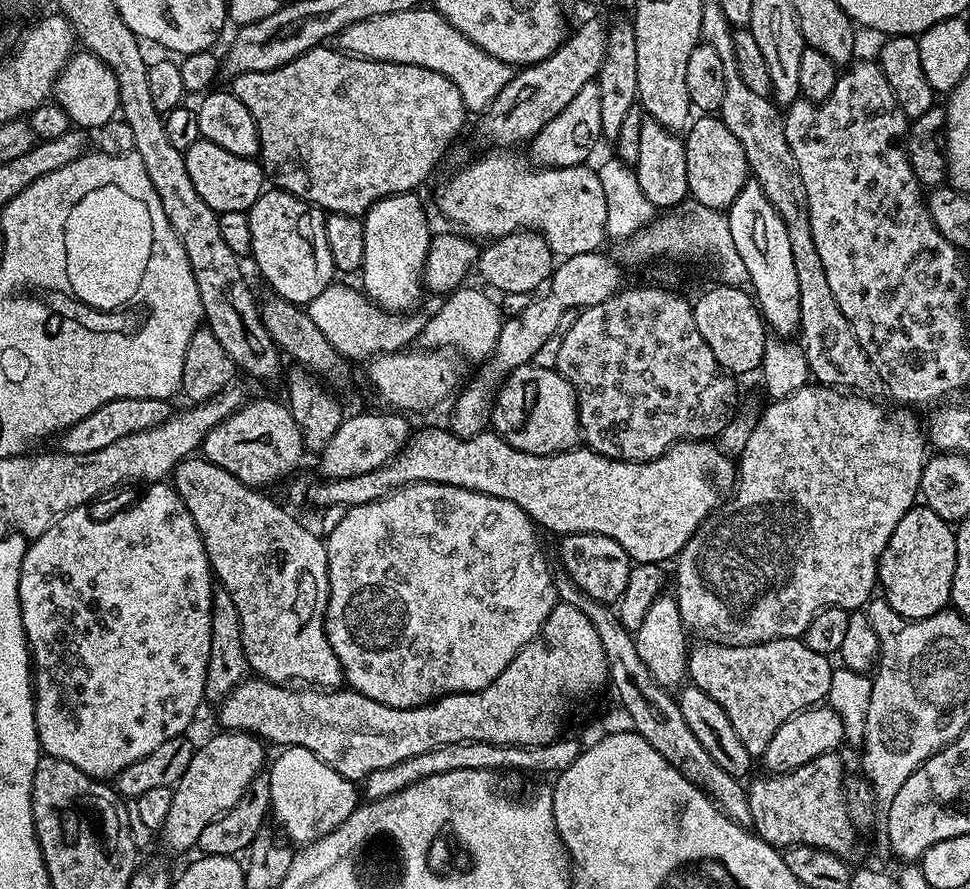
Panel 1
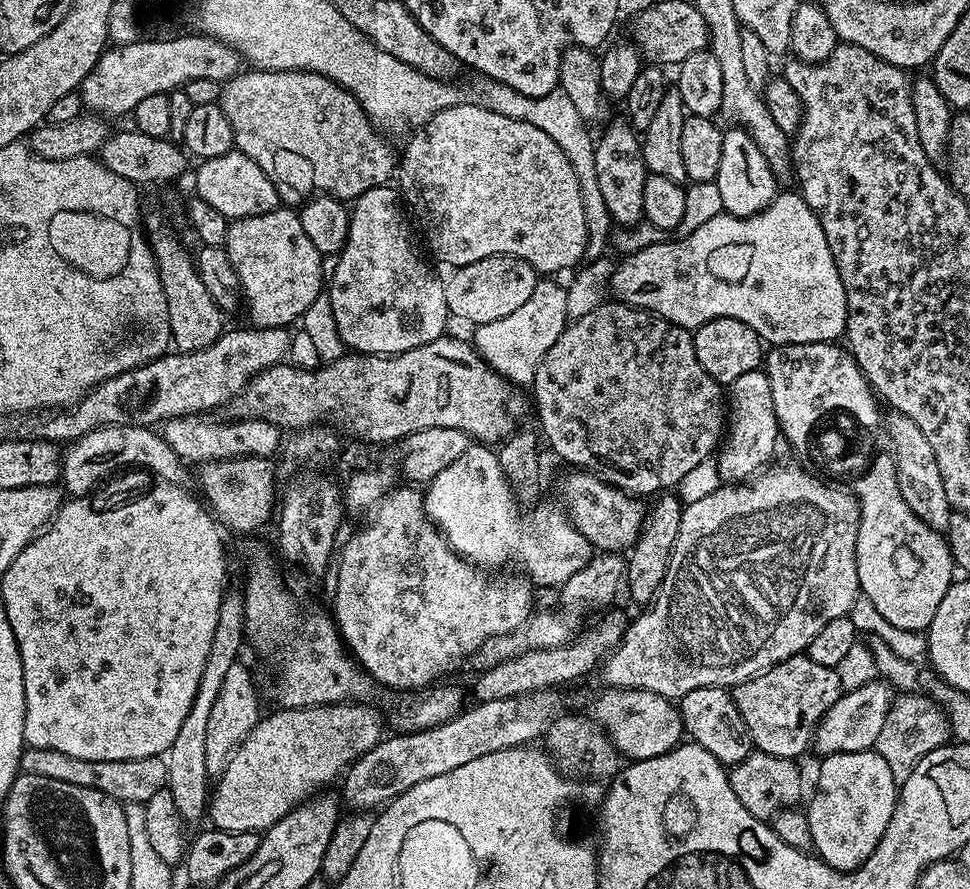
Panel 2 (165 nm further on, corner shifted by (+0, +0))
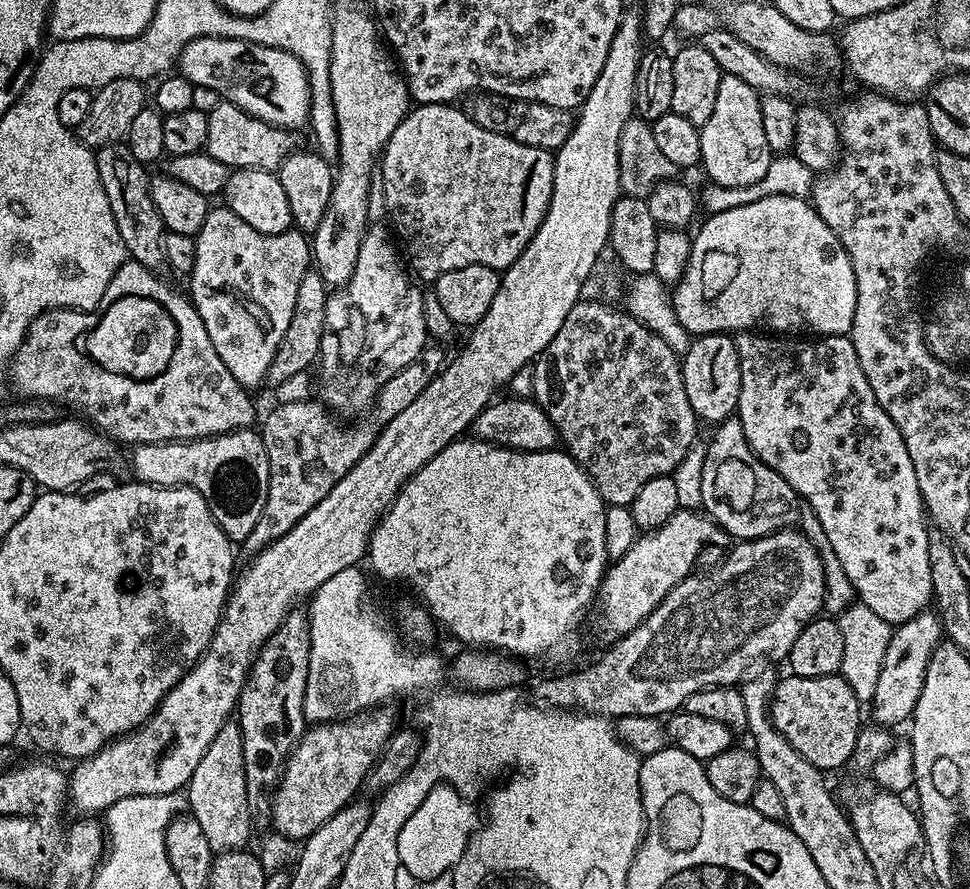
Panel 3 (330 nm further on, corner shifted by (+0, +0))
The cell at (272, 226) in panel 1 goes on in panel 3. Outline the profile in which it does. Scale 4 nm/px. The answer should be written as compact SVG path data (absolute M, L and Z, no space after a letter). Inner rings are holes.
M209 207L206 222L202 222L202 230L194 238L196 253L194 254L194 266L190 273L190 279L192 279L190 299L202 318L202 326L206 326L206 334L210 334L210 342L214 342L214 350L218 350L218 358L222 358L222 362L226 362L226 370L230 370L230 374L234 374L234 378L244 389L254 390L260 383L263 385L267 381L268 367L271 366L274 354L278 350L278 342L282 342L282 334L286 334L286 326L290 326L290 318L296 312L302 278L309 272L310 265L313 263L312 245L309 237L299 230L289 230L282 234L262 234L258 230L254 230L254 226L242 222L242 218L238 218L238 214L231 212L228 207L219 207Z

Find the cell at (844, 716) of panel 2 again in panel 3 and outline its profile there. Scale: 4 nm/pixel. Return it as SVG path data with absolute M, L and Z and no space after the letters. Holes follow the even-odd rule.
M925 610L905 624L895 625L890 646L886 646L886 658L882 666L882 674L878 674L878 690L874 690L874 698L870 702L872 716L877 725L893 726L909 719L916 708L918 698L922 694L922 682L926 678L926 666L934 654L934 650L942 642L940 618L935 611Z

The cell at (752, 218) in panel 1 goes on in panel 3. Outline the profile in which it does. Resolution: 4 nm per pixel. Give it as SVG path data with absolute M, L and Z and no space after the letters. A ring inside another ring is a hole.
M721 75L718 82L718 95L714 97L714 111L710 113L710 118L706 118L704 124L699 125L702 142L700 164L711 183L722 187L746 187L751 183L760 182L765 177L766 170L769 169L774 159L774 154L770 150L770 142L766 142L766 133L762 127L761 99L761 93L746 86L742 78Z

